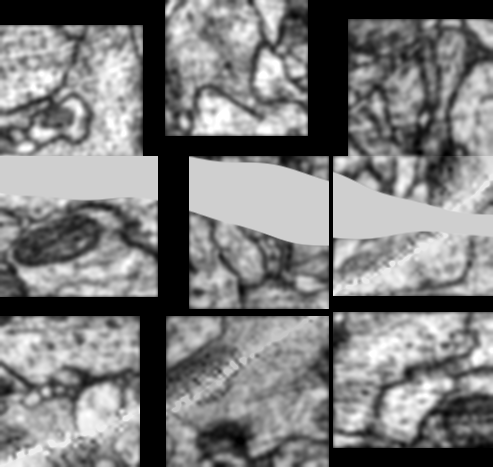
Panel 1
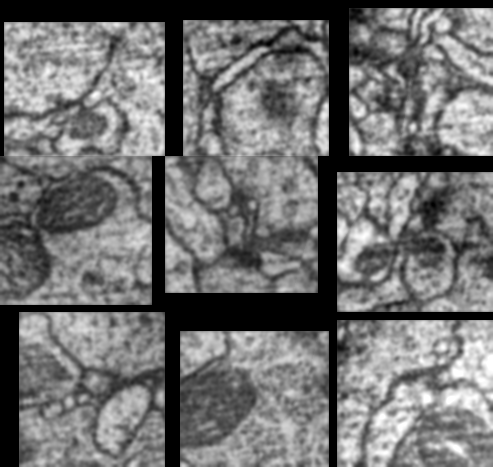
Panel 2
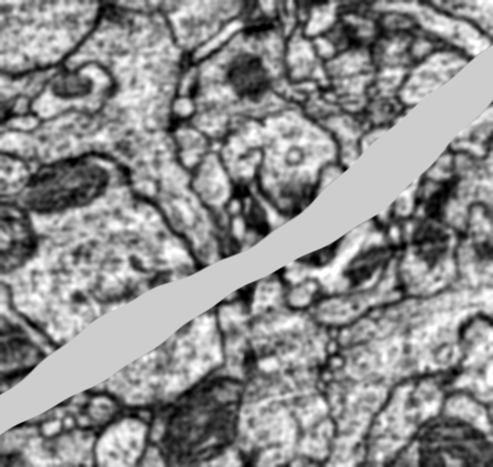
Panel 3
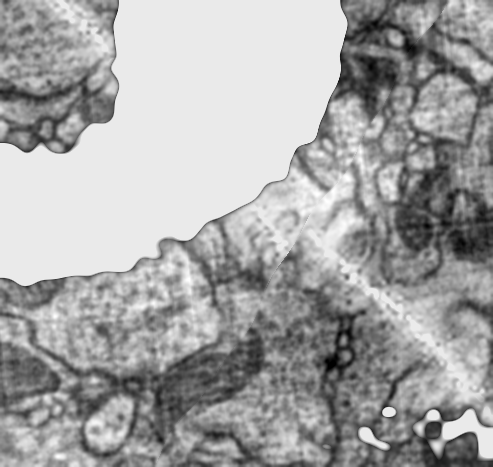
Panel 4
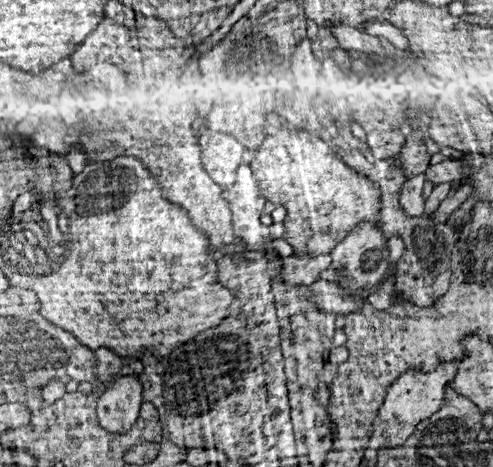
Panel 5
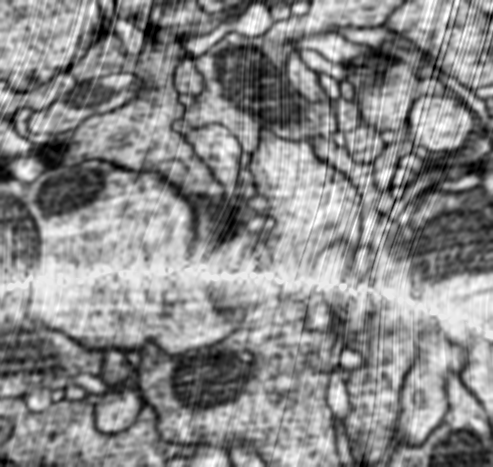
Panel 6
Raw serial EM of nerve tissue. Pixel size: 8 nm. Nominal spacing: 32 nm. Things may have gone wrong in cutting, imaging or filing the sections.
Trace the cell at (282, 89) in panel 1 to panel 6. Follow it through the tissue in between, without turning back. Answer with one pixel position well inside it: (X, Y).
(303, 81)

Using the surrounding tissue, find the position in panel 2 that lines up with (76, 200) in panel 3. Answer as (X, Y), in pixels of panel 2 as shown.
(86, 218)

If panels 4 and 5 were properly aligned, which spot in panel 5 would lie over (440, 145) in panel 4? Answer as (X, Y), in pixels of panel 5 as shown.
(464, 157)

